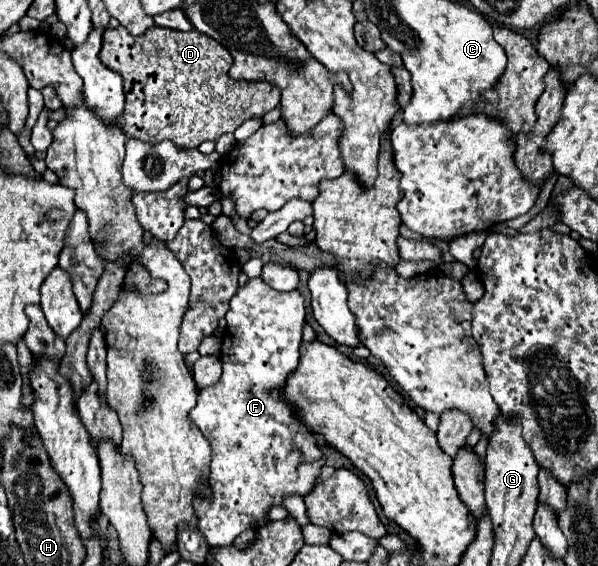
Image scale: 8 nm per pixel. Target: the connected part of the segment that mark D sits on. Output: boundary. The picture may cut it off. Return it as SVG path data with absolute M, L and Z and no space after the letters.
M152 26L142 36L132 36L126 28L106 28L102 36L100 62L116 70L124 78L126 108L124 108L124 126L122 132L128 138L142 142L162 142L172 140L178 148L198 148L202 142L216 142L222 134L234 132L242 122L250 118L262 118L266 112L274 110L280 102L280 90L270 82L236 82L228 76L232 66L232 56L220 56L220 48L214 38L190 30L178 32L170 28Z

